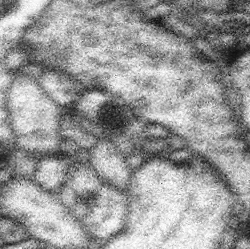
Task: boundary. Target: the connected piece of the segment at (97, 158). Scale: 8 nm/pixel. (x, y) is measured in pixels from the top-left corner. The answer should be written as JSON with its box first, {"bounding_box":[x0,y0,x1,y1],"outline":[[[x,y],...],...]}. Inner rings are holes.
{"bounding_box":[89,138,134,190],"outline":[[[107,138],[100,140],[89,151],[90,164],[98,177],[110,182],[118,189],[128,190],[134,169],[126,163],[126,157],[117,145]]]}

